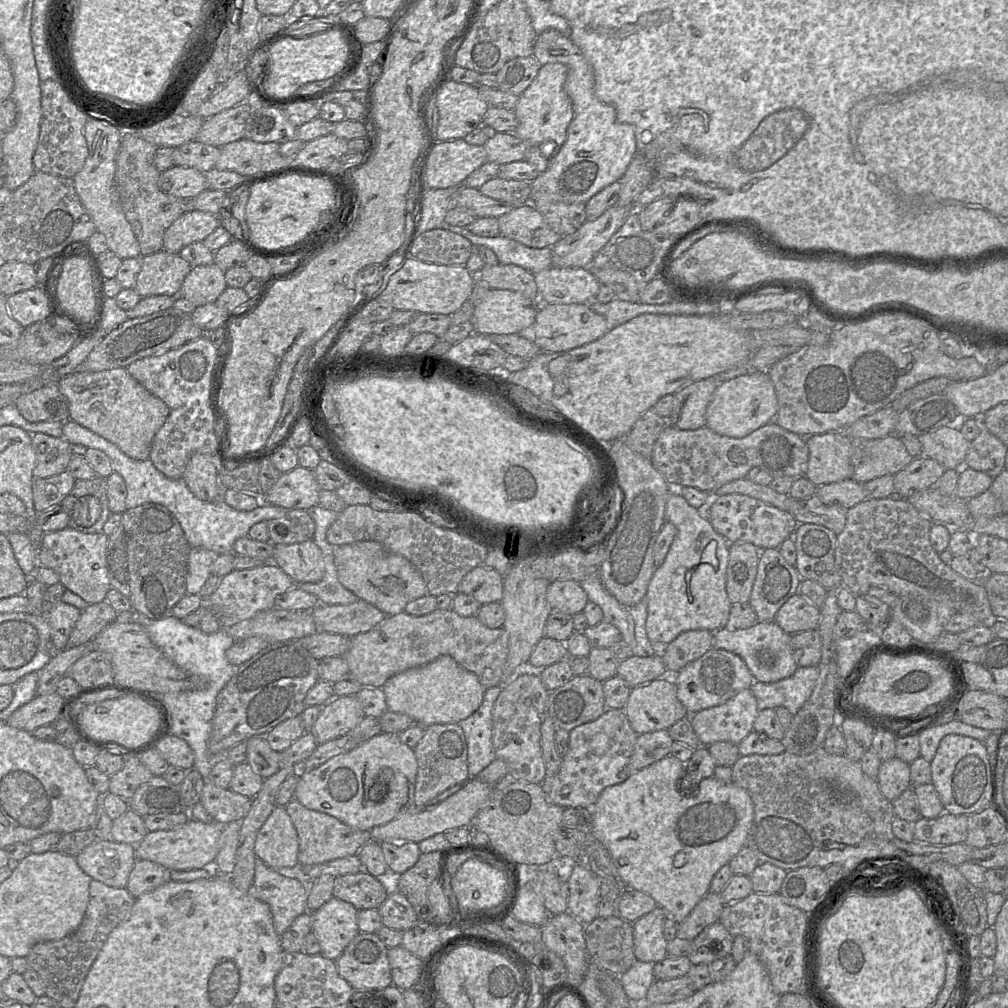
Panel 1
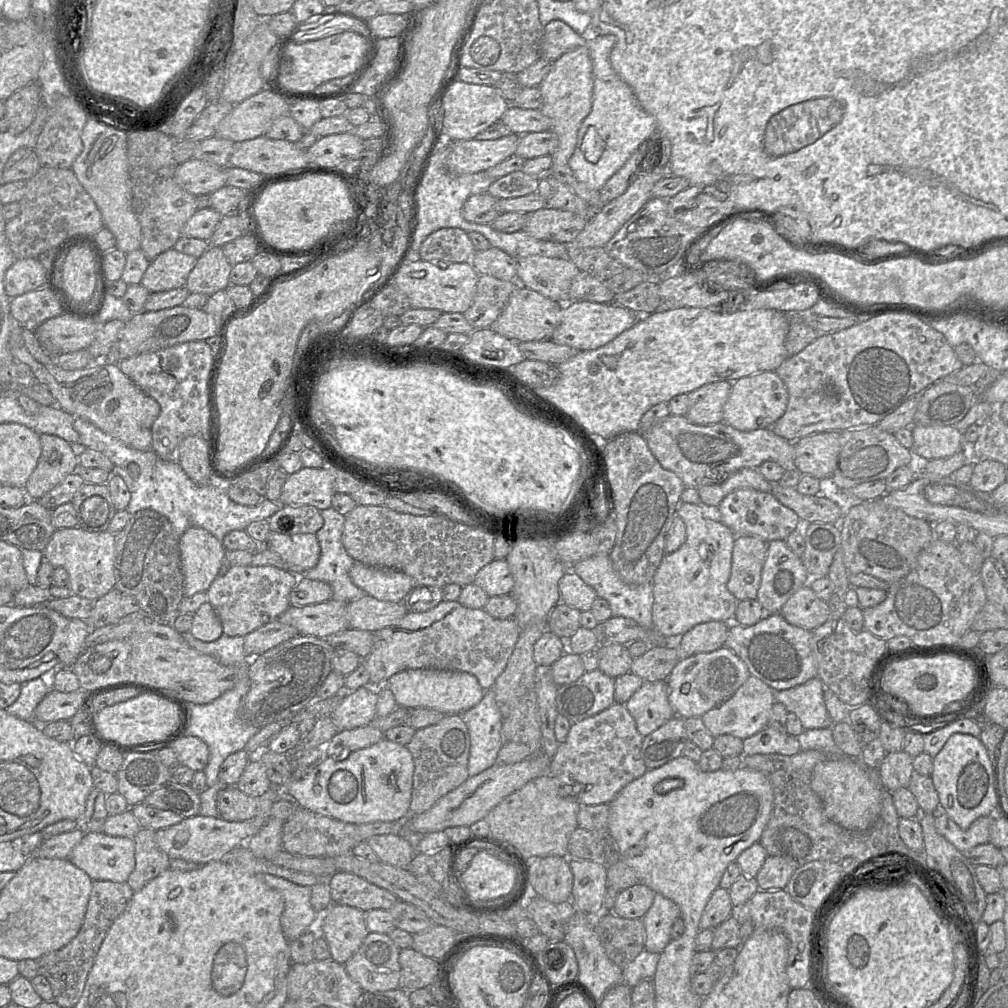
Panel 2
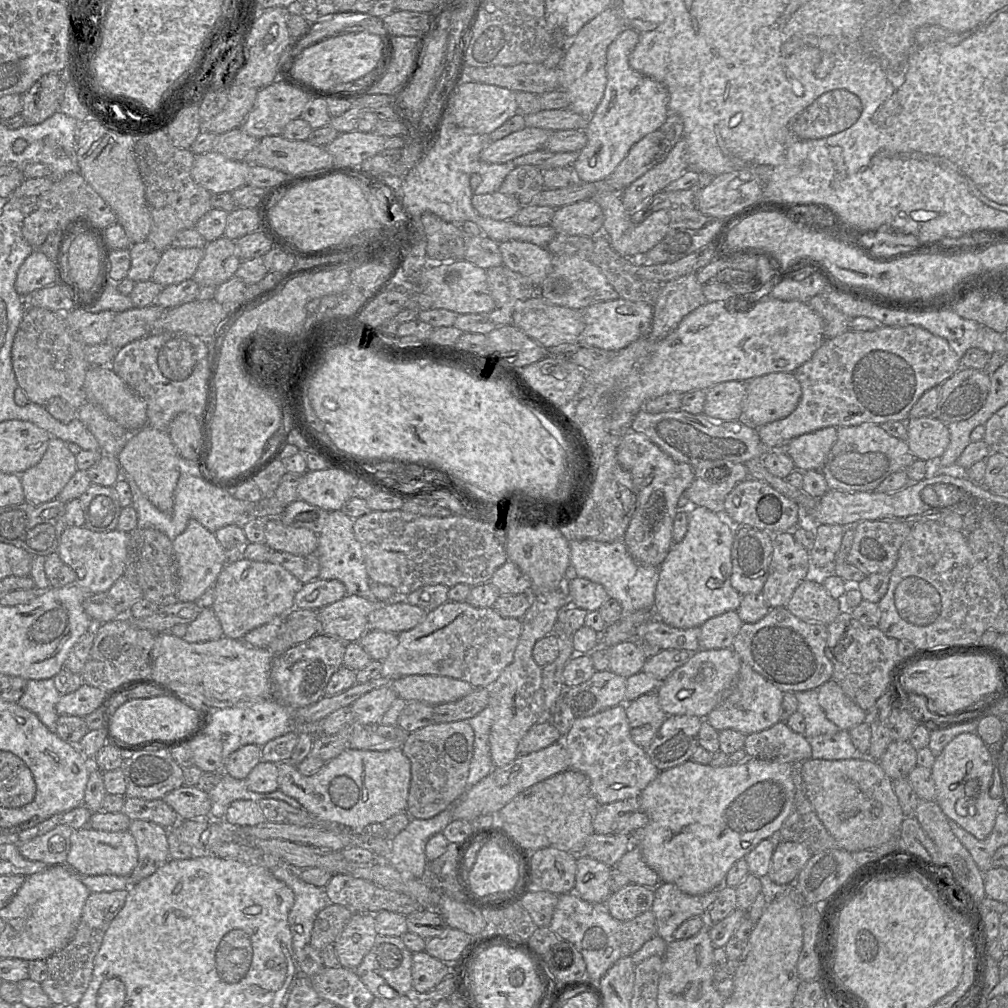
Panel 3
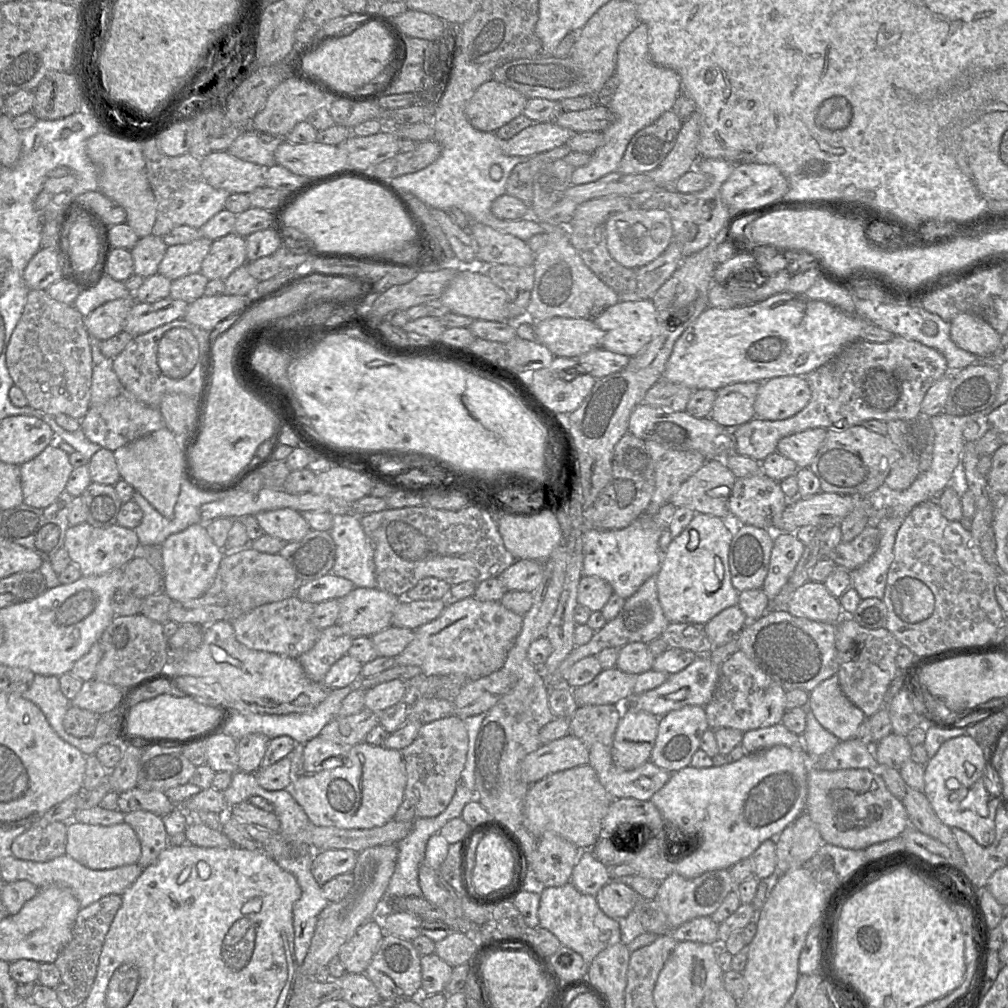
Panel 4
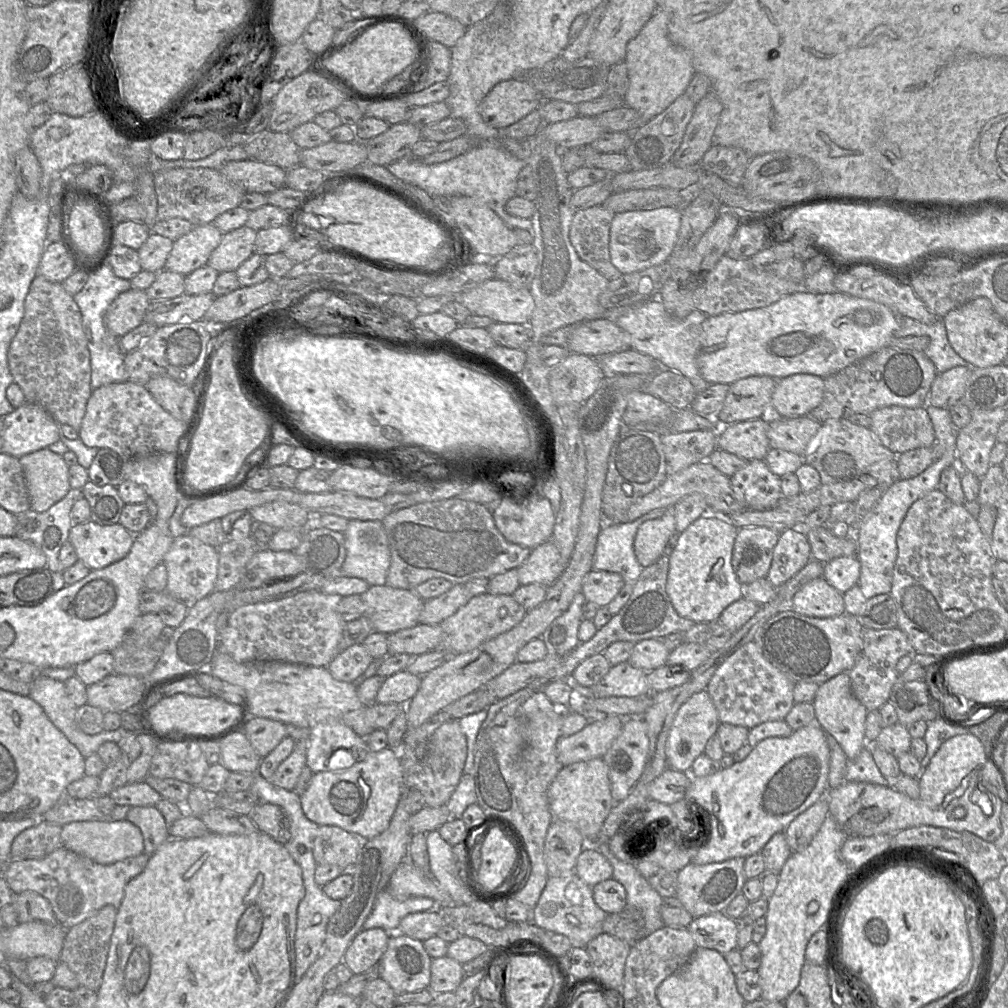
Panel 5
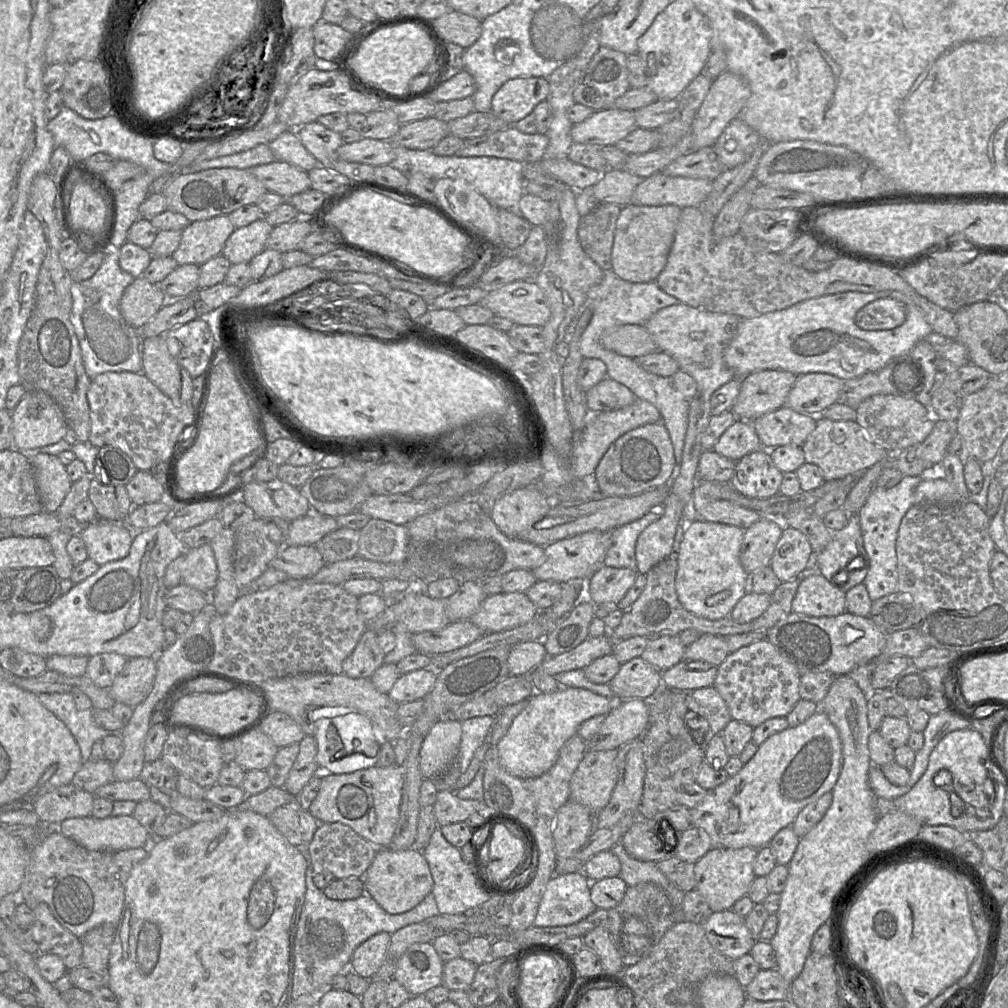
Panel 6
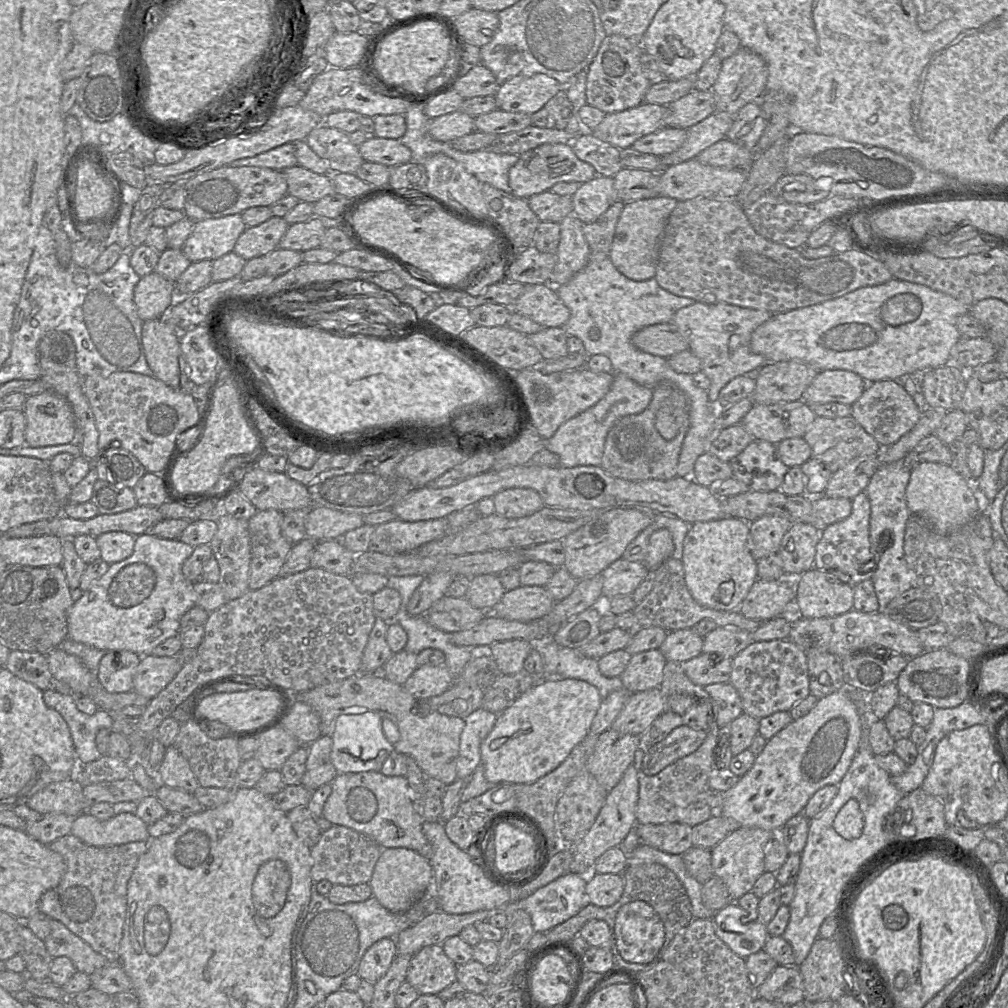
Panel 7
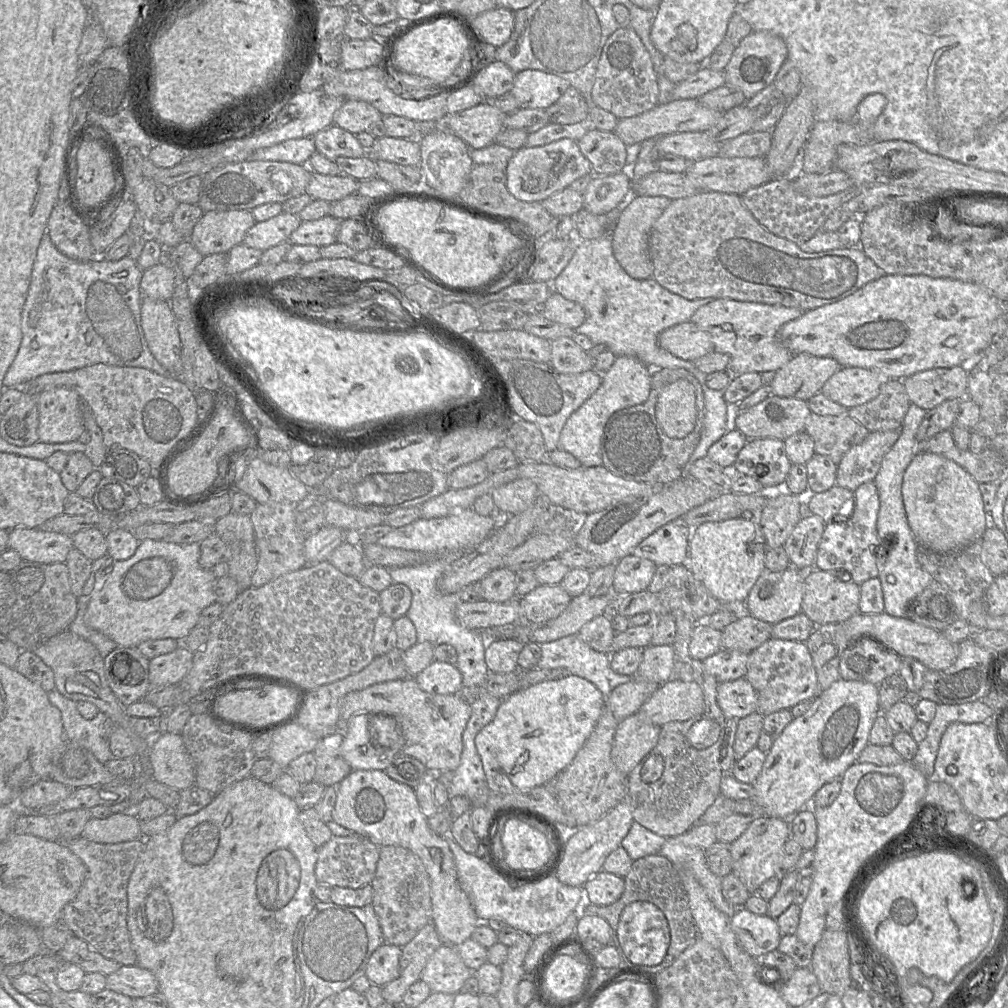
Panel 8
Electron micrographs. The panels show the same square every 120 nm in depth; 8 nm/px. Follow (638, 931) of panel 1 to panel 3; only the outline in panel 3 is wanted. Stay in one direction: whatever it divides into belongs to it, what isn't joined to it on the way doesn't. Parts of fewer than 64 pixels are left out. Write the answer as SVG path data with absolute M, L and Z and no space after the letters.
M660 883L654 888L654 913L657 935L669 942L673 940L676 929L693 917L706 917L706 913L715 901L718 889L702 895L689 895L682 892L675 884Z

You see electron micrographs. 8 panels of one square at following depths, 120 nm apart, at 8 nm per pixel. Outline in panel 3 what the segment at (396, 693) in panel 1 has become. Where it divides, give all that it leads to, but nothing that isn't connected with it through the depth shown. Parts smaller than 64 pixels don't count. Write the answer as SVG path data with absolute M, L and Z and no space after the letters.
M437 675L398 677L390 686L406 702L420 701L432 706L455 702L474 690L468 682Z

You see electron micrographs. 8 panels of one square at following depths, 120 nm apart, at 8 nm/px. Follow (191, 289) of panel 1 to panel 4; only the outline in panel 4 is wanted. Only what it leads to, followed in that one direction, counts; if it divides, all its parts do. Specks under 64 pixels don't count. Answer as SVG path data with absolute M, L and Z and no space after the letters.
M231 232L212 241L204 258L201 273L209 280L226 280L230 274L247 263L246 239Z

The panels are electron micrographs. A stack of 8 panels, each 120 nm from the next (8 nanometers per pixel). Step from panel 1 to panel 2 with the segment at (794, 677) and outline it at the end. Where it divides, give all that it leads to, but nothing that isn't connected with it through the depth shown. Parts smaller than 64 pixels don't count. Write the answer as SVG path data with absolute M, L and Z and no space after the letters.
M819 677L781 691L774 691L775 702L782 703L794 713L804 730L832 727L832 720L824 703L825 686Z

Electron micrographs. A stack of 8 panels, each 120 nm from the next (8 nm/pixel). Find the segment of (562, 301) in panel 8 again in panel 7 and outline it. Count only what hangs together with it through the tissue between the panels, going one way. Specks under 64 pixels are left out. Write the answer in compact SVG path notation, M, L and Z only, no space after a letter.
M548 283L525 284L525 291L511 308L544 328L563 327L570 318L570 310Z

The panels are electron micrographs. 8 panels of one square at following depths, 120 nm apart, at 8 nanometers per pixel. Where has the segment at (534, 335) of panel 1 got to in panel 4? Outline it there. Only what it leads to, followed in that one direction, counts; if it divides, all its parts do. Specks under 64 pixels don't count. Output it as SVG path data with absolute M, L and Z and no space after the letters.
M652 300L617 302L593 320L605 332L601 347L630 358L637 355L652 340L658 330L657 311Z

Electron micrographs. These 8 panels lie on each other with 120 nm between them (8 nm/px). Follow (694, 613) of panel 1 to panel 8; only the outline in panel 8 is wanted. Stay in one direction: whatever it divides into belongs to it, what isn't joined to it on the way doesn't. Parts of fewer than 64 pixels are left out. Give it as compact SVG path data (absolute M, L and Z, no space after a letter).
M740 517L706 522L692 529L687 560L689 569L724 606L741 606L743 611L750 590L765 570L767 549L760 540L758 520Z

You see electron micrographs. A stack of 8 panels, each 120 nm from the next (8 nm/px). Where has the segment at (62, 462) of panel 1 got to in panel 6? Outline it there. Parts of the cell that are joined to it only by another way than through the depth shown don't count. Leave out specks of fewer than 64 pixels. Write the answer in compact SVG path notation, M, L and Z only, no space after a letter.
M35 453L30 460L34 469L42 511L54 513L73 483L67 474L66 466L58 456L47 453Z

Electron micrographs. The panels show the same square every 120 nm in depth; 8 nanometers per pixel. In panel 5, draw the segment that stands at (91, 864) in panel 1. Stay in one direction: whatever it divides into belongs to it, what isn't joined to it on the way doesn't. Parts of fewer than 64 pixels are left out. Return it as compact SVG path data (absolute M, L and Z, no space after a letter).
M127 819L120 821L75 821L62 826L62 846L98 864L112 864L144 853L141 830Z

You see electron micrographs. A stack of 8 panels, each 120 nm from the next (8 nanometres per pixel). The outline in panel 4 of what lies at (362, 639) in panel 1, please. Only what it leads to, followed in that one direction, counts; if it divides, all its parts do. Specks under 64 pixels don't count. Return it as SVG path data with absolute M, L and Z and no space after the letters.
M475 597L463 600L449 600L445 609L435 620L413 630L411 643L395 657L396 665L418 666L423 676L446 676L462 674L469 680L476 680L500 670L519 635L523 616L505 608L499 601L481 601Z

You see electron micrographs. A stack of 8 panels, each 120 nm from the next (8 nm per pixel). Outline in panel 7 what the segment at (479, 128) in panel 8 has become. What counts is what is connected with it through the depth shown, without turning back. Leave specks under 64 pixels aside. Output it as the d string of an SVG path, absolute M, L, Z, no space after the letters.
M461 110L430 118L428 133L435 140L451 142L475 131L474 119Z

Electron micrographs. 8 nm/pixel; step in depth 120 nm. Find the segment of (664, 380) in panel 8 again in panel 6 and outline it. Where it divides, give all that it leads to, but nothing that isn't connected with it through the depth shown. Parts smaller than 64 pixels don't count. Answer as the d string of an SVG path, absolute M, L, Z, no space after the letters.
M662 420L630 430L613 442L595 470L601 496L628 497L669 485L677 472L673 445Z

